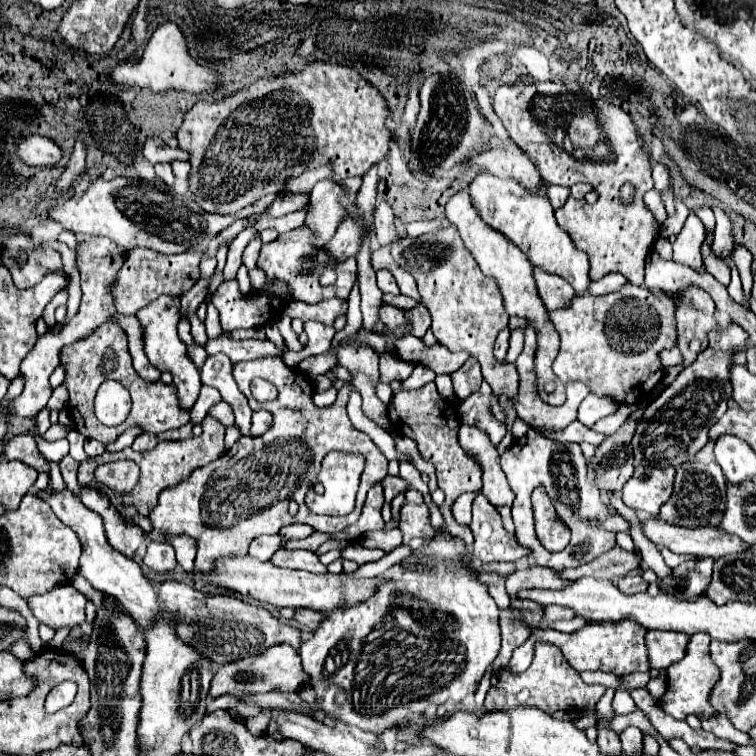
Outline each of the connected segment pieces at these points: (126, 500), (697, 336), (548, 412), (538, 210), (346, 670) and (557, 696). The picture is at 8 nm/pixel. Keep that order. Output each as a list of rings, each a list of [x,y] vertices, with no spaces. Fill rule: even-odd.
[[[206,416],[204,422],[202,422],[202,436],[198,438],[190,438],[190,440],[180,440],[180,442],[160,442],[154,450],[148,450],[148,452],[134,452],[132,448],[126,448],[122,452],[106,452],[98,458],[92,458],[90,462],[82,462],[80,468],[78,468],[78,482],[82,486],[90,486],[92,484],[92,466],[98,466],[98,464],[106,464],[106,462],[116,462],[116,460],[134,460],[138,466],[140,466],[140,478],[138,478],[138,484],[126,492],[124,496],[116,490],[110,490],[108,486],[96,482],[96,488],[110,500],[112,506],[116,506],[116,510],[130,522],[130,518],[134,514],[144,514],[148,516],[148,512],[156,506],[156,500],[158,500],[158,494],[160,490],[164,488],[170,488],[170,486],[176,486],[176,482],[182,482],[184,478],[188,478],[188,474],[192,474],[192,470],[196,468],[202,468],[206,466],[208,462],[220,458],[224,454],[224,426],[216,420],[216,418],[210,418]]]
[[[688,288],[676,294],[676,300],[678,300],[678,310],[676,310],[678,348],[684,356],[684,364],[676,368],[668,368],[664,382],[672,382],[684,366],[692,364],[696,356],[706,350],[708,332],[718,328],[714,320],[714,312],[716,312],[714,302],[704,290]]]
[[[528,326],[528,328],[524,330],[524,350],[522,350],[522,354],[518,356],[518,366],[516,366],[516,370],[518,370],[518,374],[520,374],[520,382],[518,382],[518,394],[512,398],[514,410],[516,410],[518,418],[522,418],[524,422],[528,422],[528,424],[532,424],[532,426],[548,428],[548,430],[550,430],[550,428],[562,430],[562,428],[566,428],[572,420],[576,420],[578,406],[580,406],[580,402],[584,400],[584,386],[578,384],[578,382],[568,384],[568,398],[566,398],[566,402],[564,402],[562,406],[548,406],[548,404],[544,404],[544,402],[538,398],[536,388],[534,388],[534,380],[536,380],[534,368],[532,368],[532,364],[534,364],[534,352],[536,352],[536,332]]]
[[[480,174],[468,190],[478,216],[490,224],[490,228],[506,234],[506,238],[510,238],[528,256],[532,266],[562,276],[580,296],[586,294],[586,286],[590,286],[588,258],[584,252],[574,248],[570,238],[556,224],[554,208],[550,206],[544,188],[538,190],[538,194],[530,194],[516,180],[502,180],[492,174]]]
[[[440,530],[434,538],[426,540],[426,546],[420,550],[412,550],[412,554],[400,564],[402,566],[402,576],[400,578],[390,578],[386,582],[382,582],[374,594],[360,604],[354,606],[340,606],[338,610],[332,610],[330,614],[324,616],[324,620],[320,622],[318,630],[314,630],[314,636],[304,642],[300,646],[300,656],[302,656],[302,666],[310,676],[310,686],[316,690],[318,694],[318,702],[316,708],[328,712],[328,714],[336,714],[336,722],[352,726],[352,728],[360,728],[364,732],[370,734],[382,734],[386,728],[394,728],[396,724],[402,724],[406,720],[406,716],[412,714],[422,714],[428,708],[428,700],[432,700],[434,704],[444,704],[448,698],[452,698],[454,702],[462,702],[466,694],[474,694],[478,688],[480,678],[484,676],[486,668],[492,664],[492,660],[496,658],[498,650],[500,650],[500,628],[498,628],[498,606],[492,600],[492,596],[488,594],[486,584],[482,584],[478,580],[478,572],[472,568],[472,554],[466,548],[466,544],[458,538],[454,538],[452,534],[448,534],[446,530]]]
[[[546,642],[534,644],[534,658],[526,672],[522,674],[510,674],[510,672],[494,672],[492,674],[492,688],[486,694],[484,706],[488,712],[492,710],[512,710],[514,706],[534,706],[544,710],[546,714],[554,714],[556,710],[586,710],[594,708],[596,702],[606,692],[600,684],[586,684],[582,682],[580,674],[570,668],[570,664],[564,660],[562,652]]]

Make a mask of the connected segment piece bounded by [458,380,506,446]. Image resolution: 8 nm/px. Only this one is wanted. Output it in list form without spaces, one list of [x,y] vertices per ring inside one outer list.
[[[484,380],[482,386],[480,386],[480,390],[474,392],[468,400],[464,400],[458,406],[458,418],[460,418],[462,424],[476,426],[482,432],[486,432],[488,438],[490,438],[490,442],[494,446],[498,446],[500,440],[506,434],[506,426],[500,424],[500,422],[496,422],[492,418],[492,414],[490,414],[490,396],[492,396],[492,388]]]

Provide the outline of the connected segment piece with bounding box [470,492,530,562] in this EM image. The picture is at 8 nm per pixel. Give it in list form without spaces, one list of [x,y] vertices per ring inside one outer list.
[[[480,492],[472,506],[472,534],[474,534],[474,558],[480,562],[514,562],[522,558],[526,550],[514,536],[506,536],[498,509]]]

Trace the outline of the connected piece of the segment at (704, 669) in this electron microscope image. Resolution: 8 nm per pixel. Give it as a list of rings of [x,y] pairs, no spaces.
[[[694,634],[690,640],[690,650],[688,650],[686,658],[682,658],[680,662],[666,668],[668,688],[666,688],[664,696],[660,698],[660,708],[676,720],[685,720],[688,714],[696,714],[698,718],[714,718],[716,716],[714,708],[710,706],[710,692],[720,678],[720,670],[710,658],[708,644],[710,644],[708,634]]]

